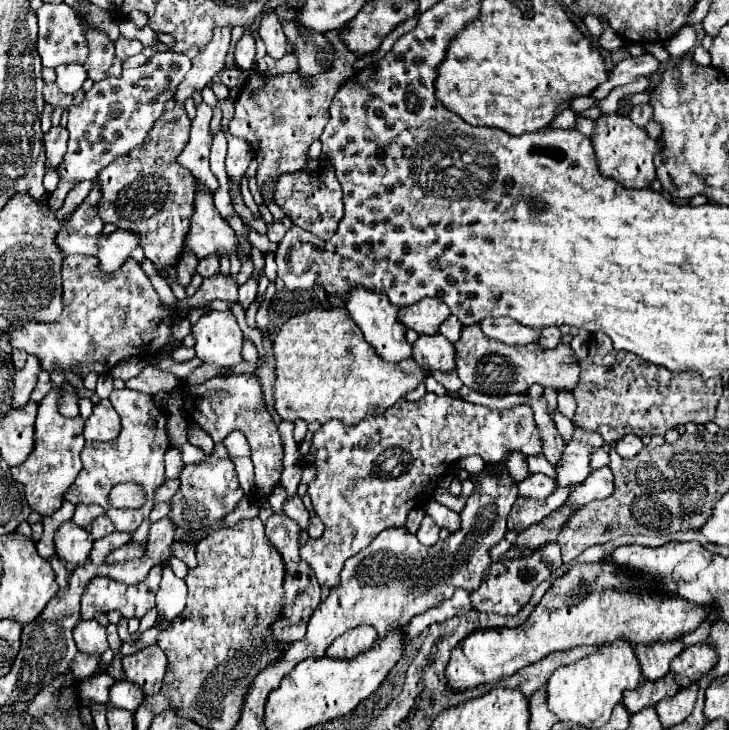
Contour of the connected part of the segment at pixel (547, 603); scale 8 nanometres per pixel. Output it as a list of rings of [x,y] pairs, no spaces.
[[[604,561],[580,563],[554,581],[546,591],[546,597],[542,597],[520,627],[474,631],[460,641],[452,649],[446,667],[448,689],[458,693],[482,683],[498,683],[554,651],[568,651],[582,645],[606,645],[618,639],[624,639],[630,645],[674,641],[694,631],[706,617],[706,607],[680,597],[640,597],[640,593],[632,593],[632,577],[620,567],[604,565]]]

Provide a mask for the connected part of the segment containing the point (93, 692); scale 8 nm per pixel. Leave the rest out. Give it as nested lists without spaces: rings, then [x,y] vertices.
[[[100,673],[100,675],[94,675],[86,681],[80,681],[76,693],[82,695],[84,693],[84,699],[92,699],[92,701],[100,701],[100,703],[108,703],[108,689],[110,685],[114,683],[114,679],[106,673]]]

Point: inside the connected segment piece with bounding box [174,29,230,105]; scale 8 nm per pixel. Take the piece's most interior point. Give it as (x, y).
(204, 66)

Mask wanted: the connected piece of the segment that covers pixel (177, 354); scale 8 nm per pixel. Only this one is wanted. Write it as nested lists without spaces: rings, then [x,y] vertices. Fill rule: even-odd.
[[[183,346],[178,347],[171,353],[173,361],[182,363],[193,359],[196,353],[193,348],[185,348]]]

